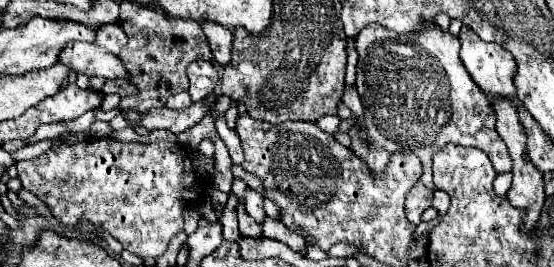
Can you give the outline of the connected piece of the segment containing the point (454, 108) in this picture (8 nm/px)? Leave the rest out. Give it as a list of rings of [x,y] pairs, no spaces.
[[[434,22],[424,24],[424,28],[420,28],[416,32],[408,32],[408,34],[392,32],[392,30],[384,28],[382,24],[368,24],[364,28],[364,32],[360,32],[356,38],[356,50],[358,50],[356,86],[358,86],[360,100],[364,104],[364,124],[366,124],[366,132],[370,136],[372,146],[366,148],[366,144],[358,138],[358,128],[354,126],[348,132],[350,140],[352,140],[350,150],[362,162],[366,162],[366,166],[372,172],[384,170],[394,152],[412,152],[420,158],[424,172],[422,172],[420,180],[410,188],[408,196],[406,196],[406,204],[404,204],[406,216],[412,224],[420,224],[422,212],[432,206],[432,188],[426,188],[426,180],[428,180],[428,174],[432,168],[432,154],[436,154],[446,144],[476,146],[490,156],[494,170],[498,174],[512,172],[512,158],[508,154],[508,148],[494,128],[496,118],[494,118],[490,100],[488,100],[488,96],[484,96],[484,92],[476,86],[472,76],[464,68],[464,64],[458,56],[458,42],[460,40],[456,36],[452,36],[448,30],[442,30]]]

